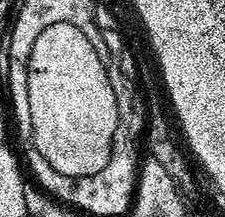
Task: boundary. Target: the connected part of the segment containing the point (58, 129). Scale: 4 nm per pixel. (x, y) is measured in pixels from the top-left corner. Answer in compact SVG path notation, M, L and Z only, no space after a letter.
M53 23L37 35L29 55L29 115L33 123L33 140L37 151L61 175L87 176L101 171L109 162L113 133L118 125L117 100L109 83L104 54L89 43L83 29L69 23Z

